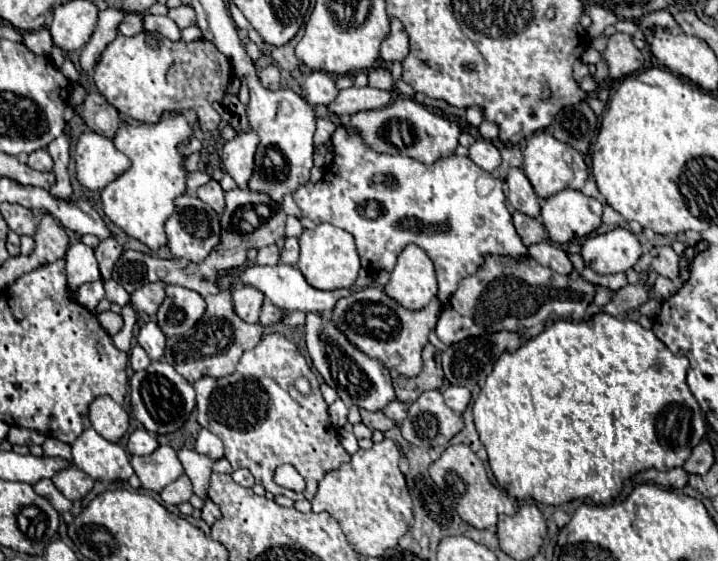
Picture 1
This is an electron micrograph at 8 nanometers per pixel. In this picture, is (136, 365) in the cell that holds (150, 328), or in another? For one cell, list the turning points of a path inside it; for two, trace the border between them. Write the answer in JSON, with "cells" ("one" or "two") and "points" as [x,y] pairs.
{"cells":"two","points":[[134,343],[139,344],[145,350],[145,353],[147,353],[149,359],[151,359],[152,362]]}

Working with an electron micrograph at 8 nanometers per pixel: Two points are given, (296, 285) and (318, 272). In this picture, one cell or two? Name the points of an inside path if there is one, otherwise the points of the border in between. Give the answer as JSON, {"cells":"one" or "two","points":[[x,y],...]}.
{"cells":"two","points":[[296,266],[305,276],[305,279],[308,280],[311,287],[316,287],[321,291],[353,289]]}

